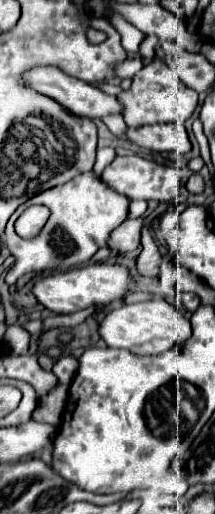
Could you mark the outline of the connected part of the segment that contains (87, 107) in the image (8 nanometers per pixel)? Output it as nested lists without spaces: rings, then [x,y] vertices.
[[[37,67],[37,69],[31,69],[31,71],[25,75],[25,79],[27,79],[27,83],[29,83],[35,91],[53,97],[53,99],[59,101],[67,111],[73,111],[75,115],[81,115],[81,117],[103,119],[103,117],[107,117],[107,115],[121,115],[121,111],[123,111],[121,101],[119,101],[115,95],[107,95],[107,93],[103,93],[97,85],[91,85],[91,83],[81,81],[81,79],[69,77],[69,75],[65,75],[63,71],[59,71],[57,67]]]

